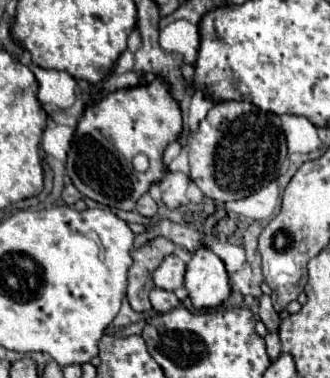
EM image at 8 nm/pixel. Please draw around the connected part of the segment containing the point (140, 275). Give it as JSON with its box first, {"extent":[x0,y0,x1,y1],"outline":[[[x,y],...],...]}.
{"extent":[127,237,175,311],"outline":[[[163,237],[153,239],[141,249],[133,249],[133,265],[129,267],[129,287],[127,299],[135,311],[151,311],[149,291],[155,289],[151,273],[161,265],[161,261],[175,251],[175,245]]]}

